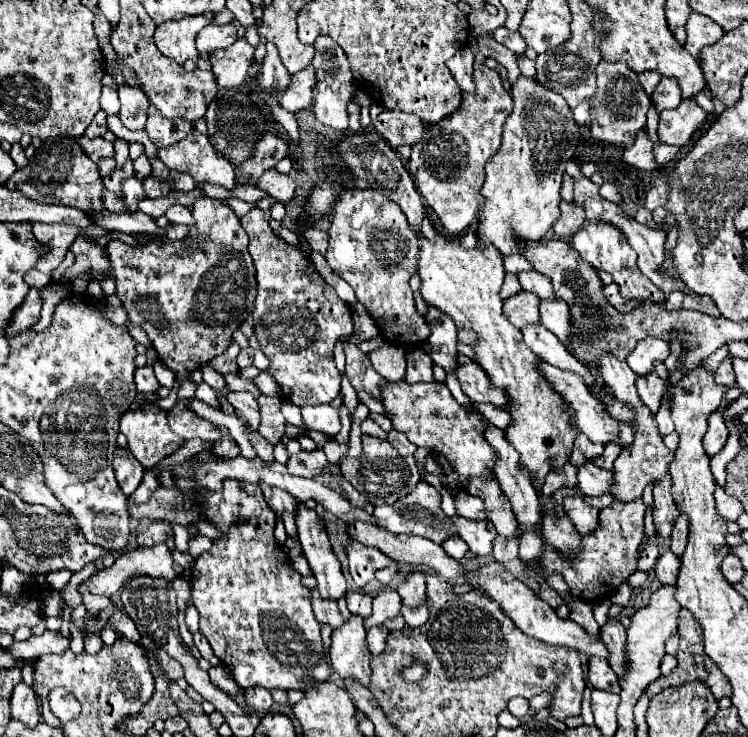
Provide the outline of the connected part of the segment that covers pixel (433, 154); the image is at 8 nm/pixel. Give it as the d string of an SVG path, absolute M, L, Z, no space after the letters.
M475 63L473 81L477 93L463 93L461 107L425 131L421 141L413 145L409 159L409 173L413 175L421 197L451 235L463 233L473 221L473 215L477 215L481 185L485 181L485 163L501 147L503 123L513 105L511 95L503 89L501 75L495 69L489 69L485 63Z

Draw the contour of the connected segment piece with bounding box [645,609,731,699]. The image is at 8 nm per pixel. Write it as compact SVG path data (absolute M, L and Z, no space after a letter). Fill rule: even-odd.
M681 609L681 615L679 615L679 637L681 637L681 643L679 643L679 649L677 649L677 667L671 675L667 677L659 677L657 681L653 681L649 687L647 687L647 695L653 697L657 695L659 691L667 689L667 687L673 687L673 685L683 685L683 683L691 683L691 681L701 681L703 685L709 687L709 691L715 695L715 699L721 699L721 697L731 697L729 693L729 681L725 675L721 675L721 671L717 669L717 665L713 665L713 661L705 655L703 651L703 635L701 635L701 625L693 619L693 615L687 611L687 609ZM725 683L727 683L727 693L725 693Z

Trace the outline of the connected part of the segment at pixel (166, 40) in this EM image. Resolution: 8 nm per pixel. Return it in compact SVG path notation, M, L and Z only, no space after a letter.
M213 13L203 15L187 15L179 21L165 21L157 25L155 29L155 45L165 55L175 59L177 63L183 63L187 59L197 59L199 53L195 49L195 37L197 33L209 25L213 19Z

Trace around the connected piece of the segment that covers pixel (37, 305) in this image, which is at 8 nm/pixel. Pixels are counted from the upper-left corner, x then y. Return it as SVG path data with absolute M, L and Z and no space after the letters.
M31 287L29 295L25 299L25 303L17 309L11 325L7 327L5 335L17 335L21 331L25 331L27 327L35 325L41 317L41 307L43 307L43 299L41 299L41 289Z

